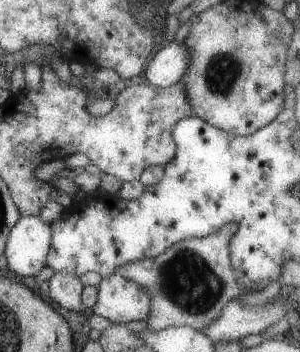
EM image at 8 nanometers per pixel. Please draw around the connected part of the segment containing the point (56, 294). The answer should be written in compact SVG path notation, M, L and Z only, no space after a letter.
M54 272L47 284L49 284L47 292L49 292L51 300L55 300L59 306L63 306L69 311L84 310L80 297L82 286L78 276L66 272Z

